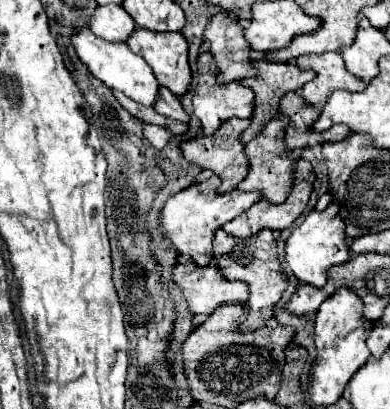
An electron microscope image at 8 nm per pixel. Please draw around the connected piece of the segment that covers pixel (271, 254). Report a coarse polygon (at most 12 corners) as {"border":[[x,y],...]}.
{"border":[[219,228],[213,256],[227,280],[249,286],[253,332],[273,316],[287,280],[273,232],[235,238]]}

